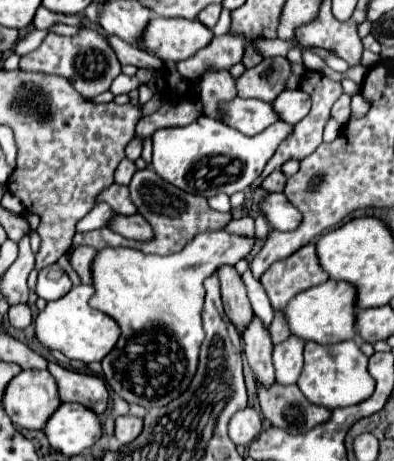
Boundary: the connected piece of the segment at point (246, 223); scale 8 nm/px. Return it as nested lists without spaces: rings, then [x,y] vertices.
[[[247,215],[241,217],[241,219],[233,219],[223,227],[223,231],[231,233],[231,235],[239,235],[239,237],[251,237],[251,235],[255,235],[253,219],[247,217]]]

